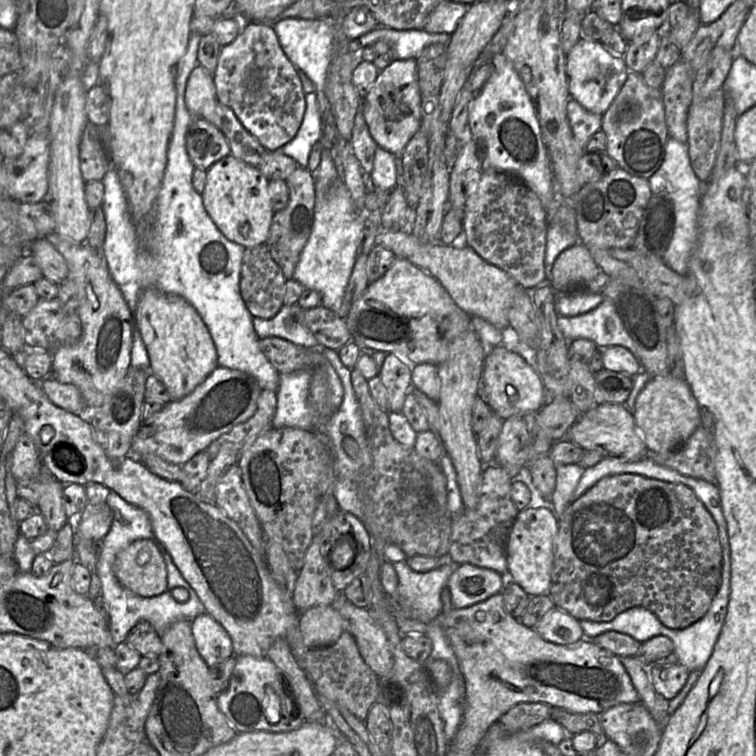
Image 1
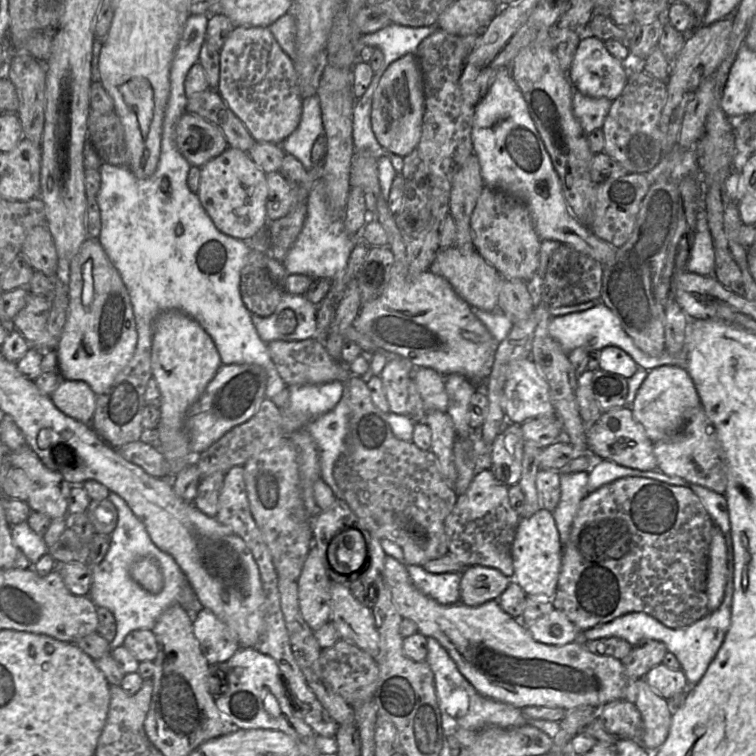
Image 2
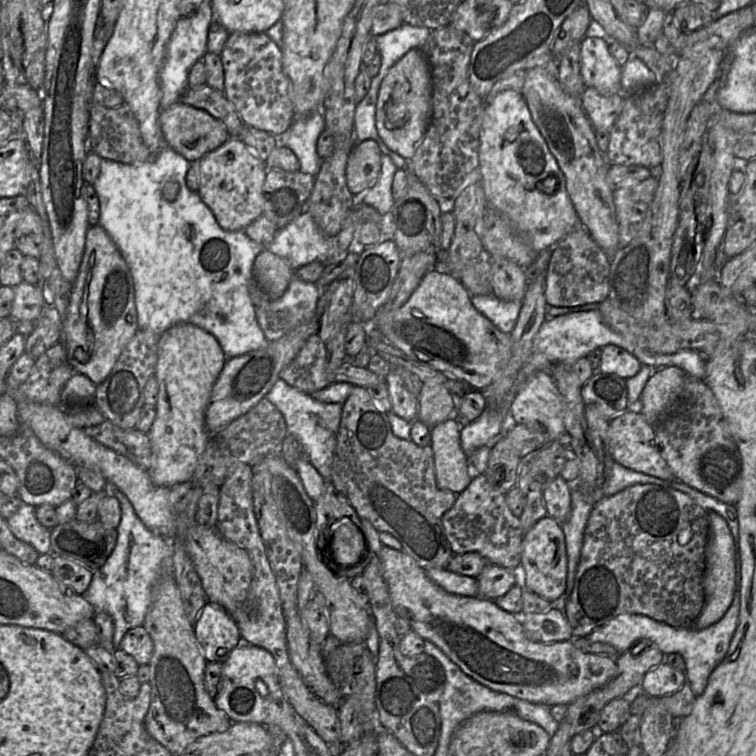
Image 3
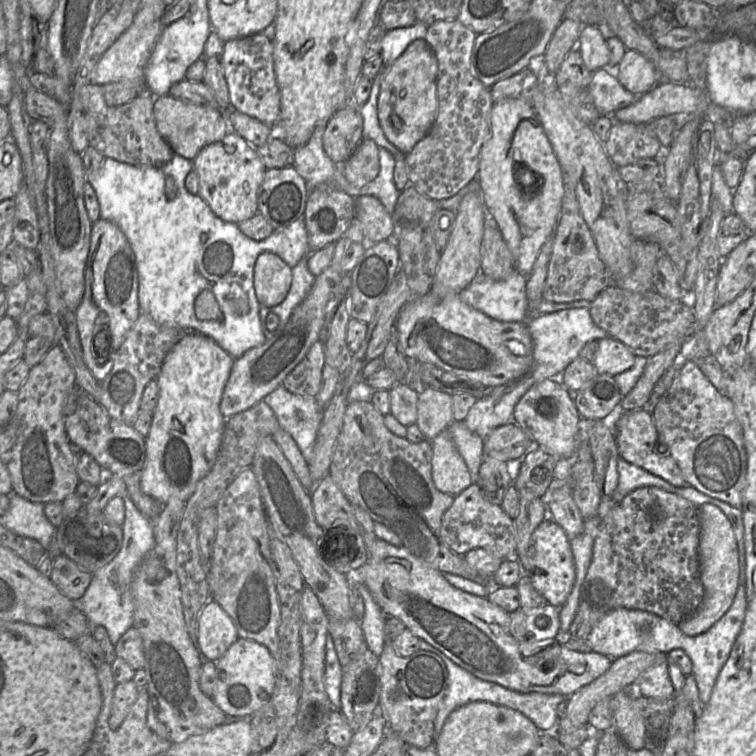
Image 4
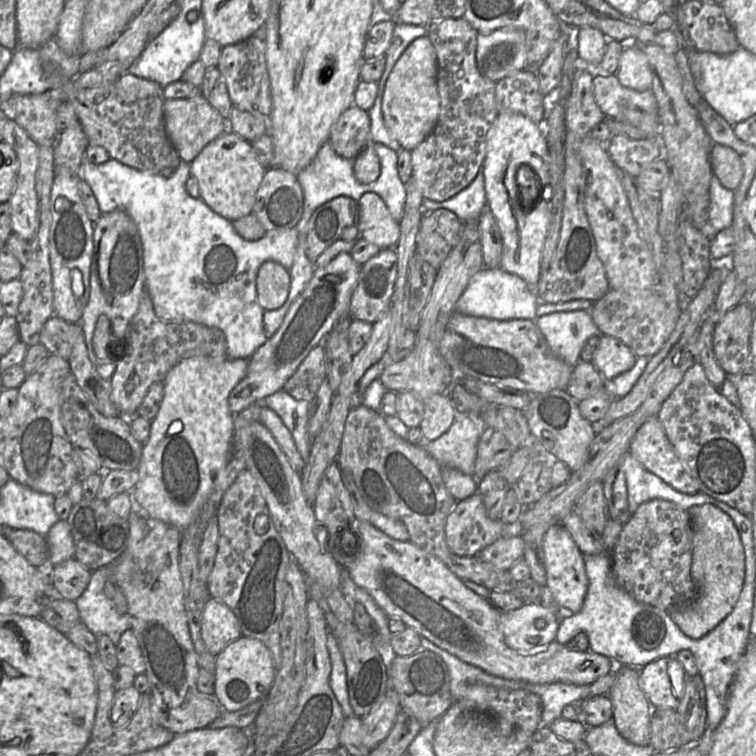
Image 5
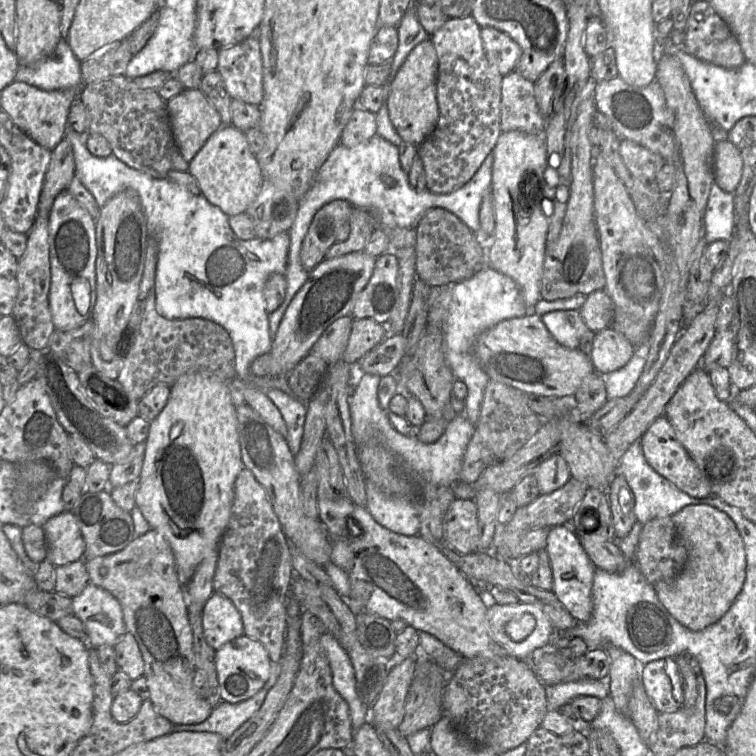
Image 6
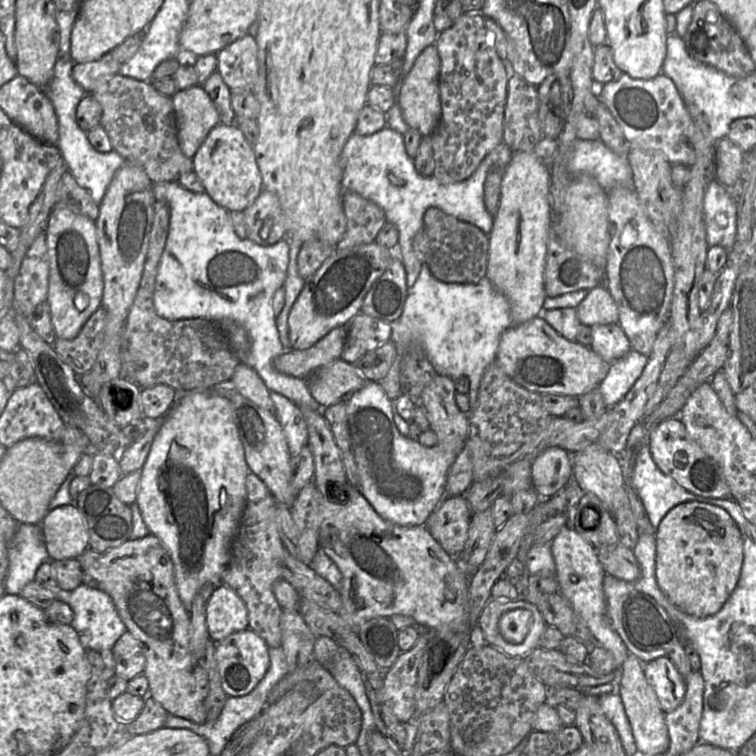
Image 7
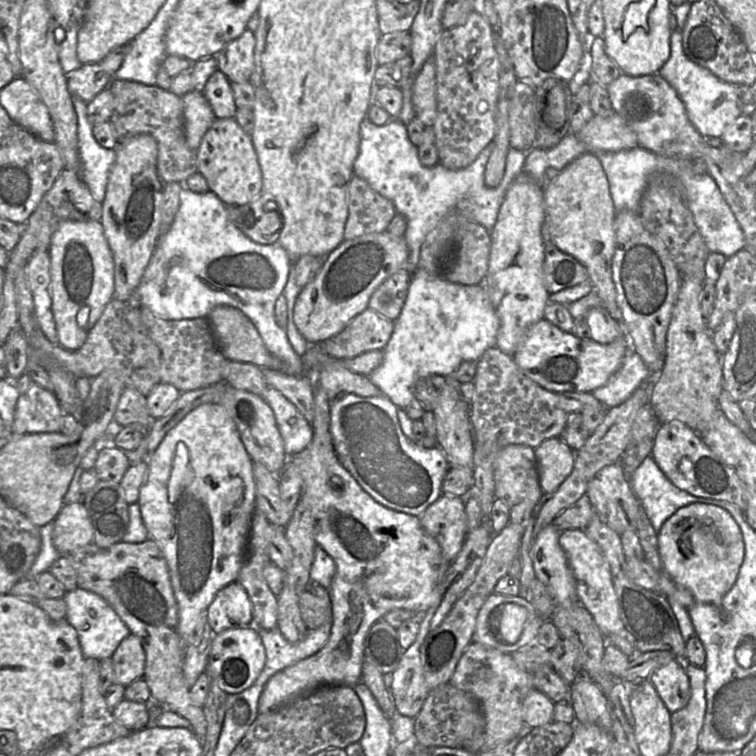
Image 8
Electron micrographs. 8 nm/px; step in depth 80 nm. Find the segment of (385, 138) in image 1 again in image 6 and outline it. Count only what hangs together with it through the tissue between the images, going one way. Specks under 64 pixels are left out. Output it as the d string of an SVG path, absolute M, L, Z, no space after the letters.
M425 39L408 54L392 80L387 97L389 118L403 141L419 146L433 132L439 118L438 58L433 42Z

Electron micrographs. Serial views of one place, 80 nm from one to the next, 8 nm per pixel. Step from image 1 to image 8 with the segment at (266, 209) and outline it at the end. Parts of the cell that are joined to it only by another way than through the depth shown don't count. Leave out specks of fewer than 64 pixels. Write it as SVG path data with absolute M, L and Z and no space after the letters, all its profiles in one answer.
M216 118L203 136L196 151L198 171L207 181L209 190L215 193L226 206L240 206L249 203L262 193L262 173L251 135L247 134L235 118Z

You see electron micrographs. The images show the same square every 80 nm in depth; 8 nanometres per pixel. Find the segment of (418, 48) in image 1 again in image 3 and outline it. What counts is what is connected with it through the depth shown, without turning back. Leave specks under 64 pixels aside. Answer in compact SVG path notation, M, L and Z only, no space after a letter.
M403 24L384 34L374 36L381 57L378 77L385 77L390 68L409 50L422 48L430 32L431 29L427 27Z

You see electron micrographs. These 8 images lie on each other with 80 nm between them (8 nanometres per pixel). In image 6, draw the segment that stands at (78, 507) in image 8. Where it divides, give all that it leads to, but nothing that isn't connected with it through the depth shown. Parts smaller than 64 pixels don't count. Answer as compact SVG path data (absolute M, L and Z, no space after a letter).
M72 511L50 518L43 526L47 543L47 560L55 567L83 559L85 541Z

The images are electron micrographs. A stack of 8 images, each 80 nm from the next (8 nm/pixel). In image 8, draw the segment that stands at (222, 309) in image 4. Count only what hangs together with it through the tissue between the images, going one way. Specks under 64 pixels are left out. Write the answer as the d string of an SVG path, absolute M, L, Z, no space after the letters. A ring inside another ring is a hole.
M80 101L77 103L78 107L78 150L81 162L81 169L79 172L81 180L86 184L90 190L93 198L102 203L107 190L108 180L111 168L116 160L116 150L102 147L93 136L93 125L87 119L87 103ZM184 186L180 192L180 204L177 212L175 213L171 227L168 230L168 232L159 239L154 253L144 271L143 277L134 292L133 299L130 301L134 302L135 304L140 304L147 307L155 315L166 320L207 318L209 313L218 305L228 305L238 308L252 321L257 331L259 332L267 350L273 356L275 356L281 364L281 368L277 371L289 375L303 375L305 374L305 367L301 361L301 357L295 352L292 345L290 344L286 331L282 329L280 326L278 326L274 314L275 303L277 298L281 294L283 294L283 290L289 276L290 266L291 260L289 258L289 255L279 242L268 245L262 245L252 241L247 236L245 236L231 222L228 216L228 212L226 210L226 205L218 198L218 196L215 193L211 191L206 191L204 193L195 193Z

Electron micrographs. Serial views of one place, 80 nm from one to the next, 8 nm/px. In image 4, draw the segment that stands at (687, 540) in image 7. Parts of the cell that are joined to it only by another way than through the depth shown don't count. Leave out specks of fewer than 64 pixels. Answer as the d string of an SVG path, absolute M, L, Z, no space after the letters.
M716 506L699 507L701 525L699 542L700 579L704 597L700 607L677 626L687 636L697 636L709 630L729 610L739 586L739 552L732 525L727 516Z

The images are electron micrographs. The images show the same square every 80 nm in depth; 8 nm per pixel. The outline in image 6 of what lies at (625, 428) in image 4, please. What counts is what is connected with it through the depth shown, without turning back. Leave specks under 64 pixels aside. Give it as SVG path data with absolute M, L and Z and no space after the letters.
M665 416L658 417L640 438L643 455L648 464L662 477L673 483L679 490L693 498L705 498L710 495L711 487L684 446L676 437L675 431Z

